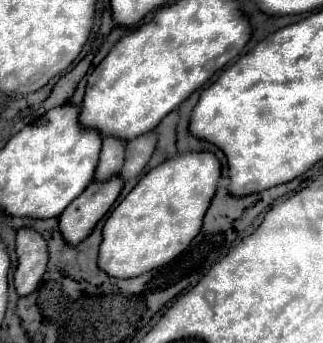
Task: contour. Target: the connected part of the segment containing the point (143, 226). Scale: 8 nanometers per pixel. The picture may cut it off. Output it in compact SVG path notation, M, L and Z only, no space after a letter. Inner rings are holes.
M184 152L146 172L106 220L98 266L110 276L134 278L174 260L200 232L220 176L214 152Z

